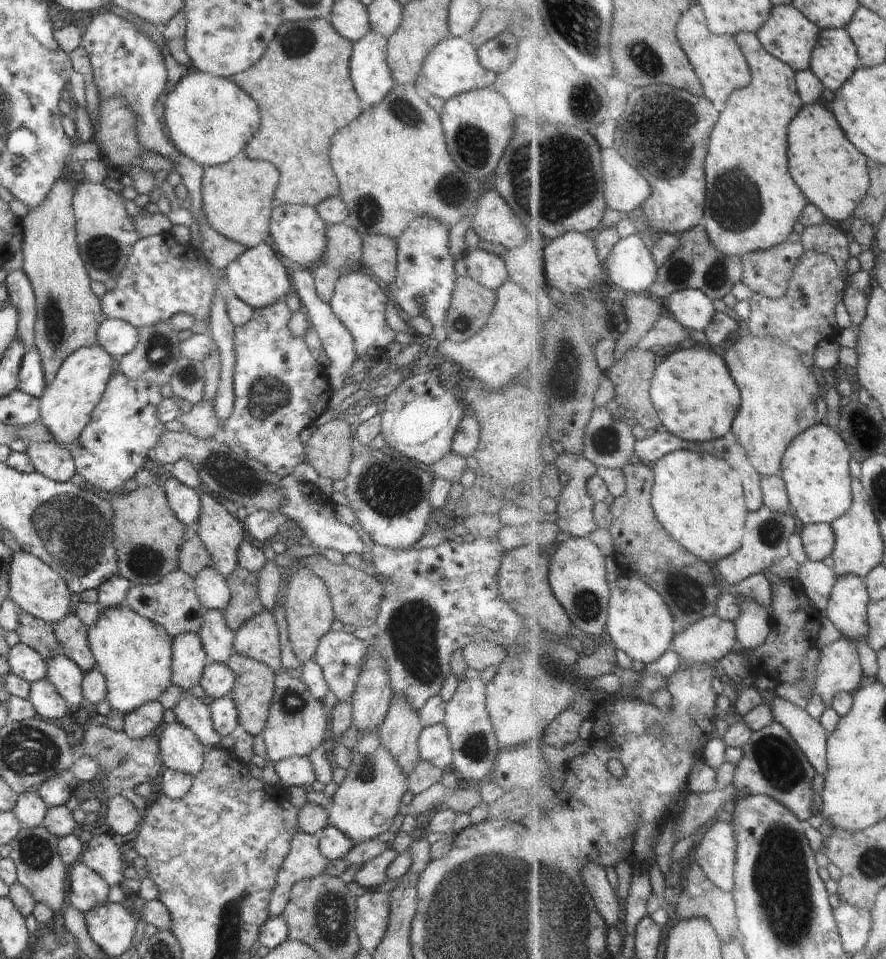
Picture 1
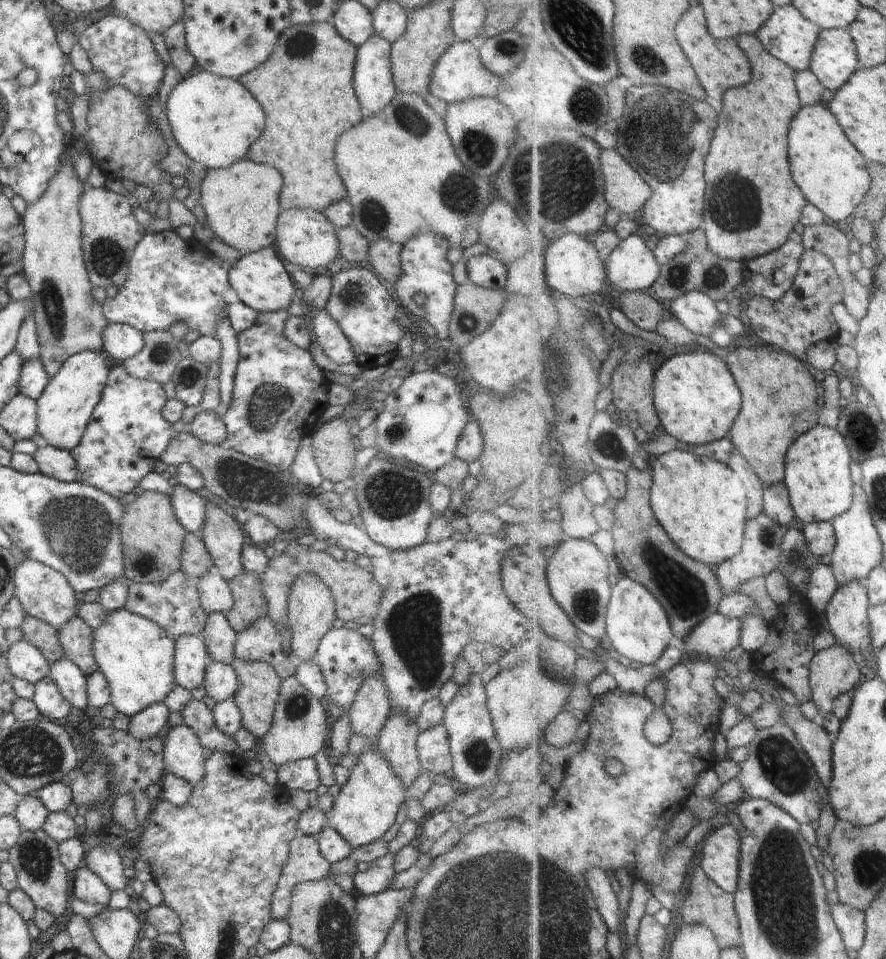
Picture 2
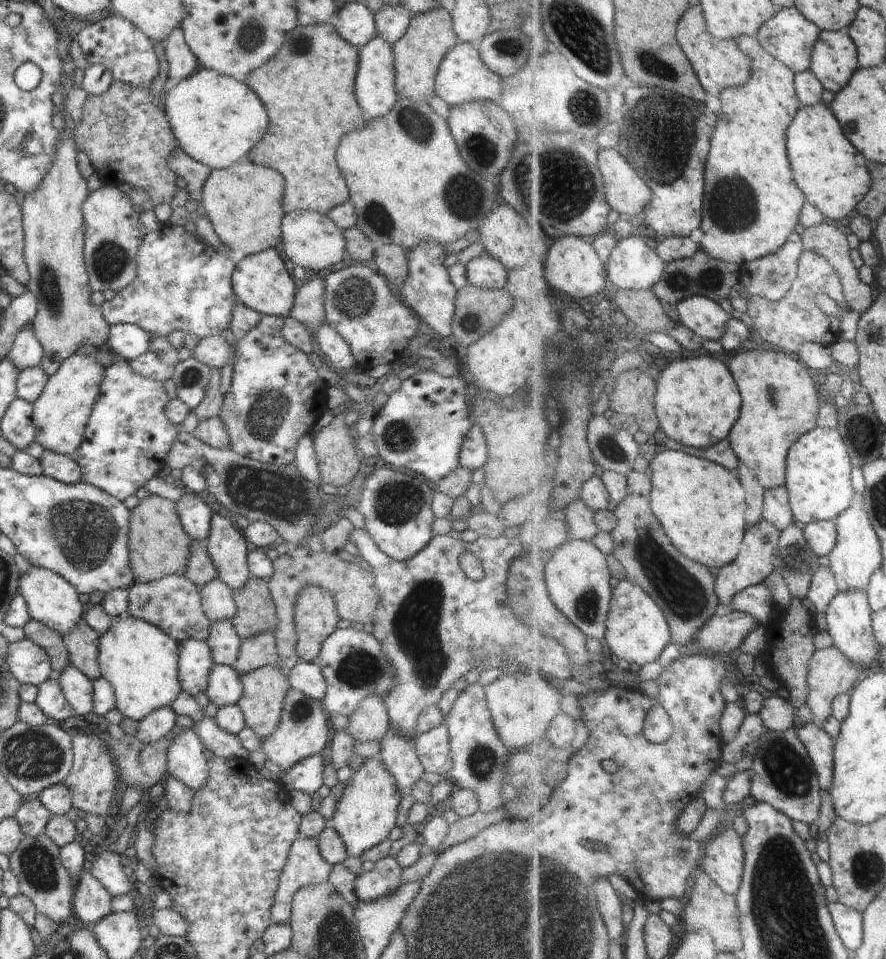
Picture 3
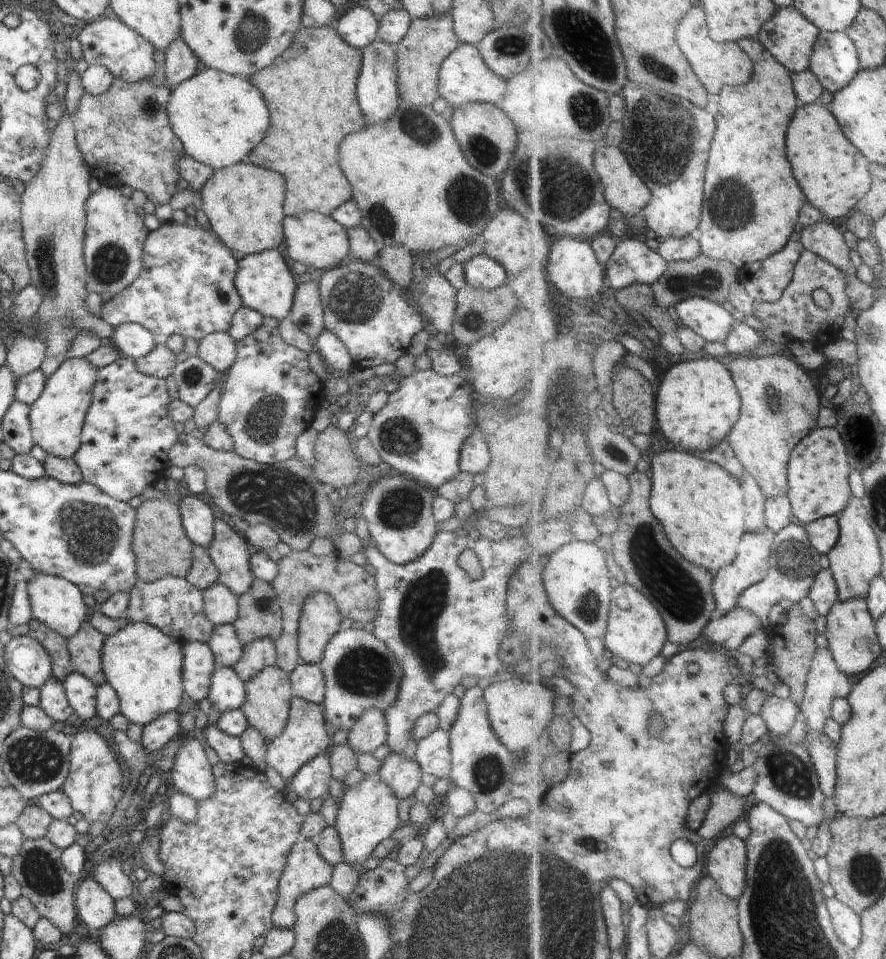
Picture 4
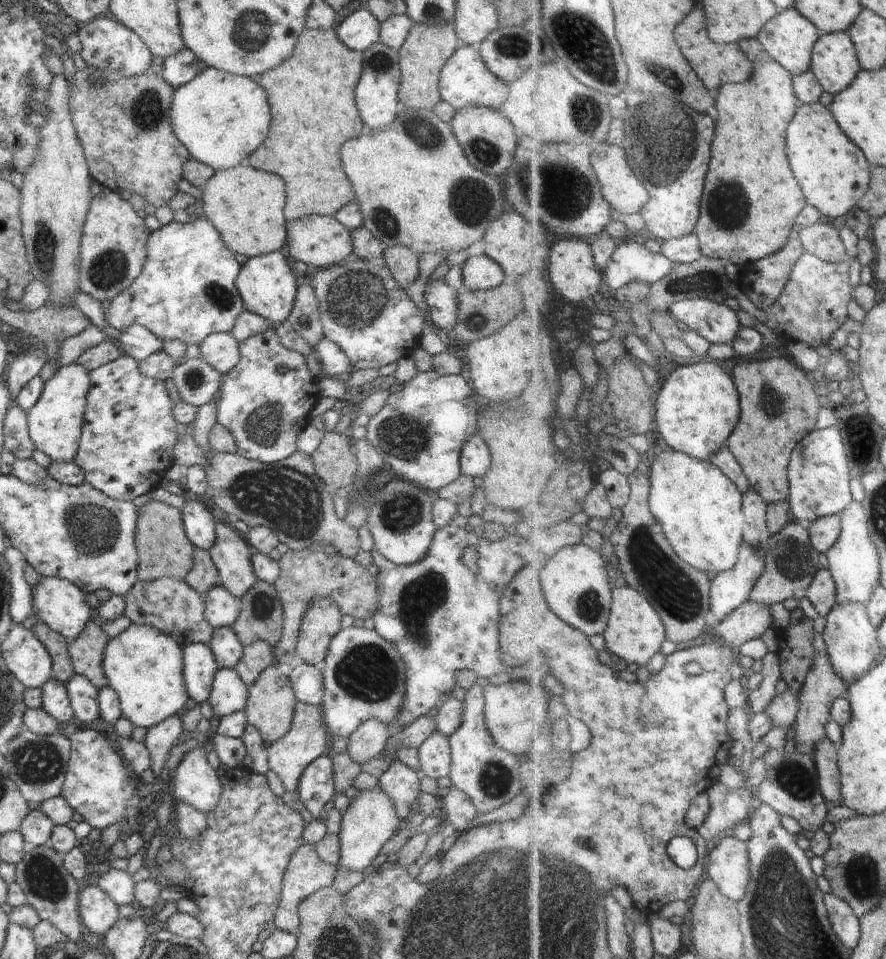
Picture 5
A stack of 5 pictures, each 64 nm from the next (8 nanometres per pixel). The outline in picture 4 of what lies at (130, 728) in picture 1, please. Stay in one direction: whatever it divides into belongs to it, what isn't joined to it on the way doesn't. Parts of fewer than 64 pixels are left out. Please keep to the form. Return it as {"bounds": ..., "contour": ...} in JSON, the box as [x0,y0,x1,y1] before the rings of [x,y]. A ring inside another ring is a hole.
{"bounds":[140,712,180,752],"contour":[[[164,712],[160,716],[156,716],[154,720],[150,720],[150,724],[146,724],[143,728],[140,744],[152,752],[162,750],[164,746],[180,732],[180,715],[179,712]]]}

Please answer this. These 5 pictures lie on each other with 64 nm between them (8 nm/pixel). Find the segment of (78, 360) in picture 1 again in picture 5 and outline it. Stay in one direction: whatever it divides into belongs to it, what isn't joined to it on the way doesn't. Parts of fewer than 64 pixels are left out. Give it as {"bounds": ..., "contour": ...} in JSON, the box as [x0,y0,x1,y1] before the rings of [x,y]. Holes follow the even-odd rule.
{"bounds":[27,362,91,462],"contour":[[[76,362],[61,366],[52,378],[45,381],[40,398],[27,412],[29,436],[35,448],[53,462],[73,462],[78,452],[91,383],[88,373]]]}

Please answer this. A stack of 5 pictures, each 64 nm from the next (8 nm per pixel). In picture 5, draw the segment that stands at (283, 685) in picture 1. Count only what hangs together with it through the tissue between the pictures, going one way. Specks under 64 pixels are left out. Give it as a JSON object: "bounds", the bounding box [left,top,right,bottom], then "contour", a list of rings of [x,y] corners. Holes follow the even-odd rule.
{"bounds":[267,701,328,792],"contour":[[[297,701],[294,706],[292,724],[280,740],[267,747],[267,769],[272,770],[282,780],[286,792],[296,792],[300,774],[313,760],[325,754],[328,742],[328,728],[325,725],[322,710],[314,705]]]}

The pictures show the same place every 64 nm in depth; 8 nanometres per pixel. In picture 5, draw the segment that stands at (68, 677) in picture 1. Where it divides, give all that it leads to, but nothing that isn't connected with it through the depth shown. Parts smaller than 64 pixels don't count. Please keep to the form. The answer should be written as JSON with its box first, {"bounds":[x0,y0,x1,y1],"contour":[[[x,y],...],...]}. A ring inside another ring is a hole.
{"bounds":[65,673,99,723],"contour":[[[75,673],[65,685],[74,717],[82,723],[99,718],[98,689],[89,680]]]}

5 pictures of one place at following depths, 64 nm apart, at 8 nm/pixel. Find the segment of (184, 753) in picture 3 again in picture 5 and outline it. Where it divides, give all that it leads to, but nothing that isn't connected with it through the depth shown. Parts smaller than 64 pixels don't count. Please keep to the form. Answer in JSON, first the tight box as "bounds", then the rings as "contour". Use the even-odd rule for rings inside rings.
{"bounds":[169,747,222,815],"contour":[[[198,747],[193,748],[190,752],[186,752],[180,760],[180,764],[174,770],[174,779],[169,792],[175,799],[184,800],[186,804],[206,815],[212,812],[220,800],[222,783],[218,779],[218,774],[215,769],[208,763],[206,759],[206,751]]]}

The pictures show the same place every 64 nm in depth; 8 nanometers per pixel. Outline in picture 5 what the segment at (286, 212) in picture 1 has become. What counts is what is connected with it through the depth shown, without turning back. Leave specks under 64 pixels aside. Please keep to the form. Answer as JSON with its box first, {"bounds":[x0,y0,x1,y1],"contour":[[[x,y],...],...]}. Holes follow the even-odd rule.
{"bounds":[285,215,353,268],"contour":[[[334,215],[304,216],[298,220],[287,220],[285,223],[288,252],[296,260],[317,268],[339,265],[346,256],[353,252],[350,231]]]}

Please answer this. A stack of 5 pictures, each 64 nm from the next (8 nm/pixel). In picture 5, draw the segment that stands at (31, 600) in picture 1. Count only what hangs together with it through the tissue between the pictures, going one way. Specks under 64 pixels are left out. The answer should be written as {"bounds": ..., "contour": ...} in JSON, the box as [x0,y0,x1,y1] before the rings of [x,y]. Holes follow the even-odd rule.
{"bounds":[32,577,92,642],"contour":[[[43,577],[36,588],[32,588],[32,614],[54,632],[61,634],[68,642],[80,636],[84,626],[92,618],[91,608],[86,603],[84,595],[68,580],[50,577]]]}

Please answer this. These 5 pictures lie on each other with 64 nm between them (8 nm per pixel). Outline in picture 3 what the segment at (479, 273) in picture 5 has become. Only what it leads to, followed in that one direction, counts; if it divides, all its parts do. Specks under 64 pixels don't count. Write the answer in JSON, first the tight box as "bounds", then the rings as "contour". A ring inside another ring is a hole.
{"bounds":[466,254,507,289],"contour":[[[481,254],[466,265],[469,284],[480,289],[504,289],[507,283],[507,268],[496,258]]]}

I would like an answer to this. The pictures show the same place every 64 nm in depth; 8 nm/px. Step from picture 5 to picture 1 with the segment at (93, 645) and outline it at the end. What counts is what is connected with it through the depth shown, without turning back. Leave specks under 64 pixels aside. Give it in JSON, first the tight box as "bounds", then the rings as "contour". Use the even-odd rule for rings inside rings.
{"bounds":[52,612,96,673],"contour":[[[74,612],[64,616],[60,622],[52,626],[63,654],[77,664],[84,673],[96,667],[96,661],[88,648],[88,628],[89,626],[81,622]]]}

